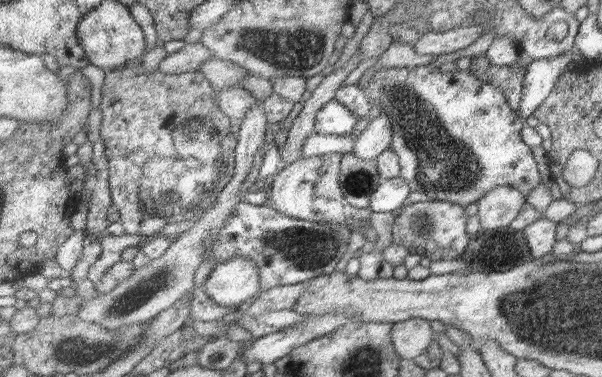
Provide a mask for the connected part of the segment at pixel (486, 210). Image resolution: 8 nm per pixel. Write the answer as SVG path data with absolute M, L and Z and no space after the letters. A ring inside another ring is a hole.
M503 186L492 189L476 203L481 227L485 230L511 227L525 204L525 195L517 188Z

